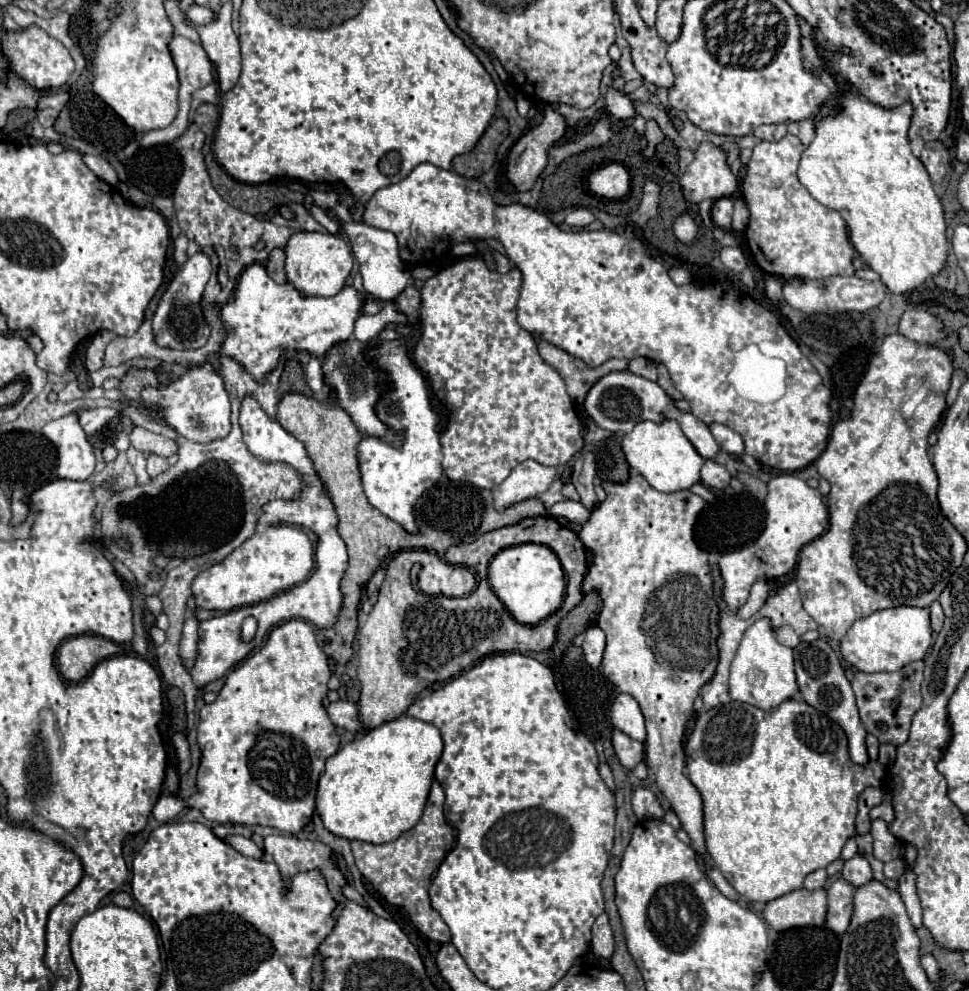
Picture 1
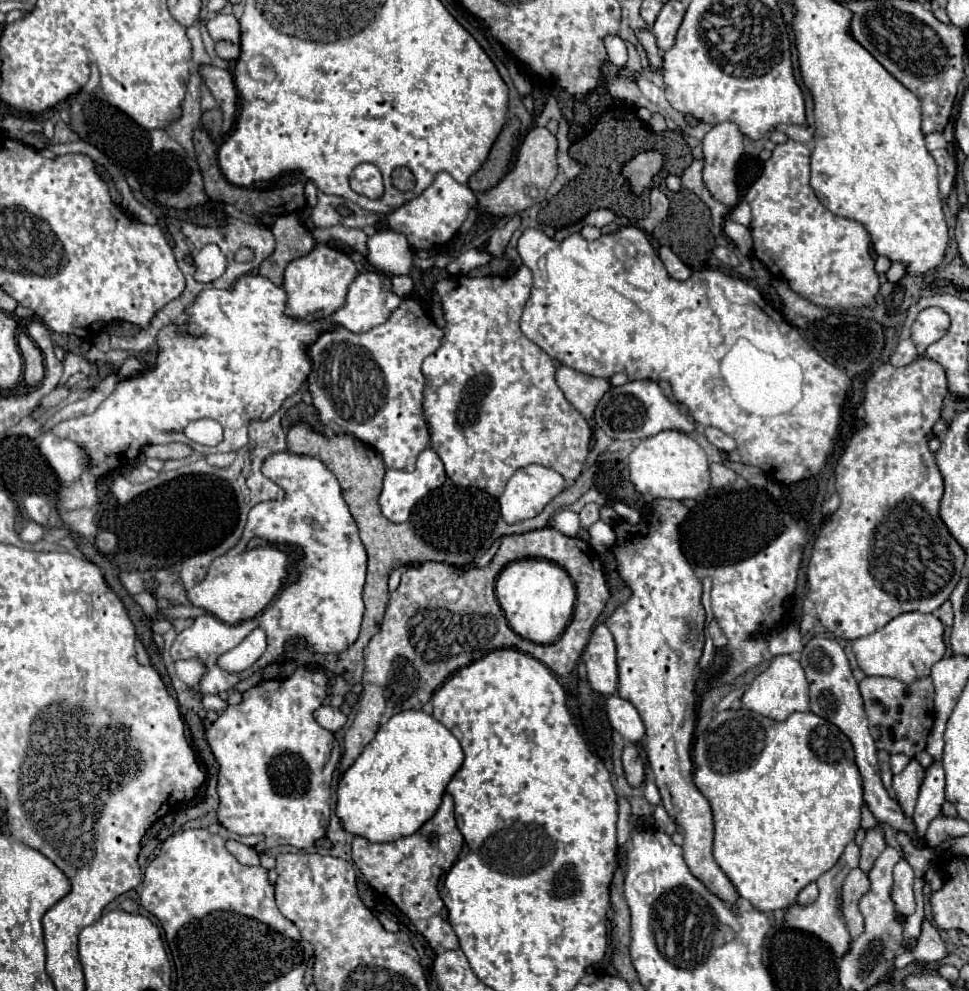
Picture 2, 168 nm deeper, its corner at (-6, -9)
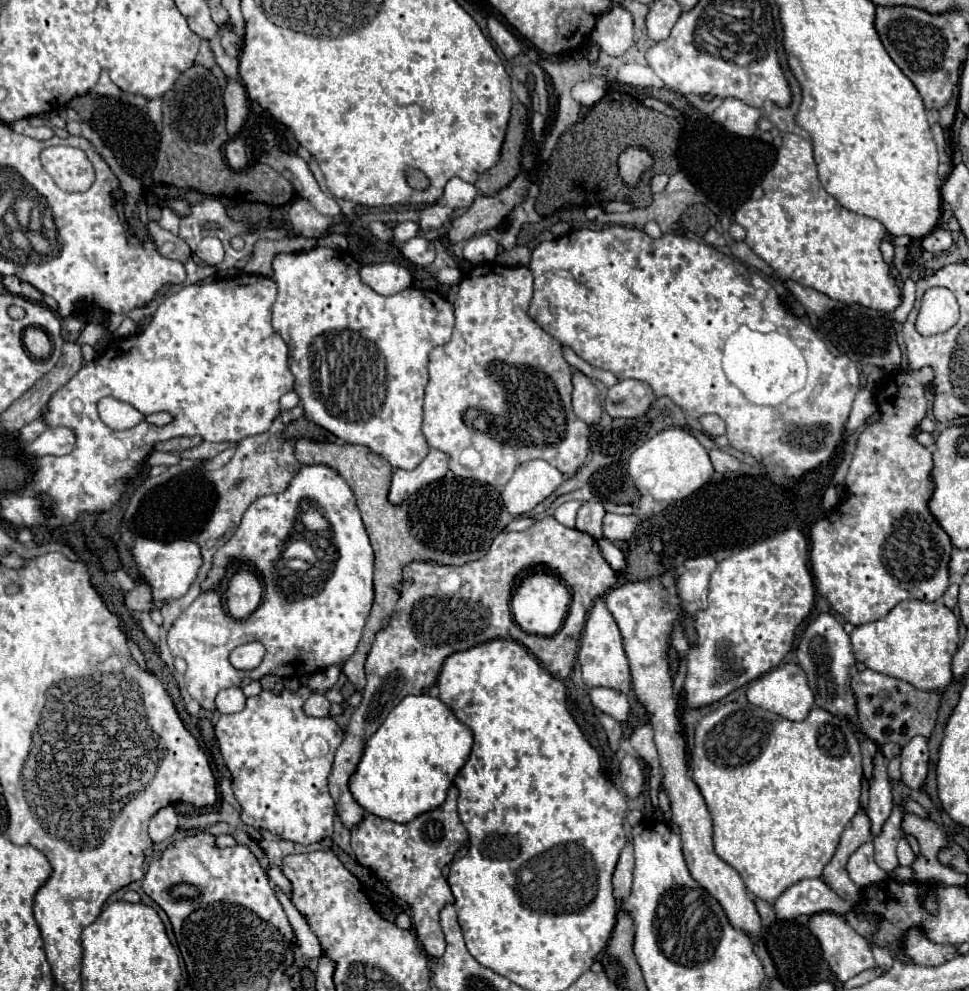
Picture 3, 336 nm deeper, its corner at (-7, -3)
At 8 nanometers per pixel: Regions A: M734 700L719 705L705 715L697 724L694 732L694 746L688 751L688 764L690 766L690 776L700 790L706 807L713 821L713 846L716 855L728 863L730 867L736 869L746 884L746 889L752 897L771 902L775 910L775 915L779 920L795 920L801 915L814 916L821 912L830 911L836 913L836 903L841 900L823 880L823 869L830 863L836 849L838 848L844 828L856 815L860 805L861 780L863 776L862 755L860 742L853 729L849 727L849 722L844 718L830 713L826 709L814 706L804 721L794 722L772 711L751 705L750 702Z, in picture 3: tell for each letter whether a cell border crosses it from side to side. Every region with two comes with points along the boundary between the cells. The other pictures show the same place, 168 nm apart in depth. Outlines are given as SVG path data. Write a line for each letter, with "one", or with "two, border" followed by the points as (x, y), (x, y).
A: two, border (820, 878), (806, 877), (797, 880), (771, 902)

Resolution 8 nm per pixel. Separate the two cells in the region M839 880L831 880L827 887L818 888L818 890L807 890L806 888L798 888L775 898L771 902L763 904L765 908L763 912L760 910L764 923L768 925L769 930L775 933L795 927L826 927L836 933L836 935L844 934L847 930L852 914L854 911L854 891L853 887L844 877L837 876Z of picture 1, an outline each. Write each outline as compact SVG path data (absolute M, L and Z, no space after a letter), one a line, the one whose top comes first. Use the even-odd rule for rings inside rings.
M844 877L831 880L827 886L828 911L824 927L829 928L836 935L844 934L847 930L854 911L853 887Z
M827 887L818 890L798 888L763 904L764 923L775 933L795 927L824 927L827 911Z

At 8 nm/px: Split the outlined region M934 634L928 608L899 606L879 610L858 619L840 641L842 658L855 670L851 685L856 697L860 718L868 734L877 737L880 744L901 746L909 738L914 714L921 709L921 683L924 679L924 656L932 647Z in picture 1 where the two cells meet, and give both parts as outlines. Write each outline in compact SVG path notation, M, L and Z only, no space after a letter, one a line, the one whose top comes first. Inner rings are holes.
M899 606L879 610L854 622L840 641L840 652L855 671L894 672L910 662L924 661L924 656L932 647L933 638L928 608Z
M924 661L910 662L894 672L855 671L851 685L856 697L860 718L868 734L877 737L880 744L901 746L909 738L914 714L921 709L921 683L924 679Z

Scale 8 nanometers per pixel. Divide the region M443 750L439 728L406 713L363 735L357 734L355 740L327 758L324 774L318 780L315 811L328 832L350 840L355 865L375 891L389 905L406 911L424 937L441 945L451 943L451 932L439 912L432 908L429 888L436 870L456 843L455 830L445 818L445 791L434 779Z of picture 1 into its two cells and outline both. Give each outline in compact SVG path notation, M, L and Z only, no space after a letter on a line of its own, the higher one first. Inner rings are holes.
M406 713L401 714L401 716L393 720L381 723L381 725L376 726L372 730L366 731L363 735L357 734L355 740L341 746L339 751L327 758L324 774L321 775L318 780L315 814L320 817L328 832L332 832L333 835L337 837L348 838L350 841L360 840L360 842L369 842L371 844L393 842L393 840L397 840L403 832L407 832L407 830L413 828L423 815L434 779L435 767L437 767L437 763L439 763L441 759L443 750L444 742L439 728L436 728L434 724L419 720L419 718L413 718L413 716L409 716L409 714Z
M433 779L430 794L423 815L413 828L403 832L397 840L386 844L371 844L350 841L355 865L375 891L383 896L389 905L406 911L408 918L416 928L428 939L443 945L451 943L451 932L441 918L439 912L432 908L429 888L436 870L451 852L456 843L453 827L445 818L445 791L436 779Z

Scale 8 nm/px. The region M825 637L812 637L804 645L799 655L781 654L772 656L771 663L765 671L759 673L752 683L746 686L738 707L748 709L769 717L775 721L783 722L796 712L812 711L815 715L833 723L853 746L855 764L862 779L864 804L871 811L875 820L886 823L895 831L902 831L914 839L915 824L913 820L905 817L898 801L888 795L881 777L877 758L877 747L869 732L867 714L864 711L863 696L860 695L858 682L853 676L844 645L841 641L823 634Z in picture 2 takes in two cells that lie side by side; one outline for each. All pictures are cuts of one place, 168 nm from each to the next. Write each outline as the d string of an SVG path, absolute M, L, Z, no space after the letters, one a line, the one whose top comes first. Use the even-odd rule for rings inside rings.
M818 634L812 635L799 654L799 660L809 686L809 709L815 715L833 723L851 741L855 764L857 764L862 779L864 804L871 811L878 824L886 823L895 831L905 832L914 839L915 824L913 824L913 820L905 817L898 801L888 795L886 788L881 783L877 758L878 750L875 740L869 732L863 696L860 695L858 682L849 667L850 663L845 655L844 645L841 641L829 637L827 634L823 635L825 637L817 637Z
M781 654L772 656L771 659L769 667L759 673L750 685L746 686L746 691L740 698L738 707L779 722L786 721L793 713L810 711L809 686L799 655Z

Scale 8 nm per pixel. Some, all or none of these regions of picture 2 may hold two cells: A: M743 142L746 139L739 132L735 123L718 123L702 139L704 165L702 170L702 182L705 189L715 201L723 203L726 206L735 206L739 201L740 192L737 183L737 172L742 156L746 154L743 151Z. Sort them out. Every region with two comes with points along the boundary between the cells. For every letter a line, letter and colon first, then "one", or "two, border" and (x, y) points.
A: one

